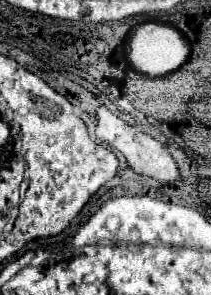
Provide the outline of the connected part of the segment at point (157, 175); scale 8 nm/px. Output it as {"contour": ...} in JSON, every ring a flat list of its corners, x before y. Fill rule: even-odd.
{"contour":[[101,106,99,112,97,112,97,138,99,138,101,142,113,146,115,150,119,150,119,152,127,158,129,168,135,170,137,174,155,178,155,180,159,180,159,182,175,182,175,180,179,180,177,162,175,162,173,156,167,152,167,148,165,148,159,140,155,140,155,138,139,132,137,128,125,124,121,118,117,118,117,116,115,116,109,108,105,108,105,106]]}

